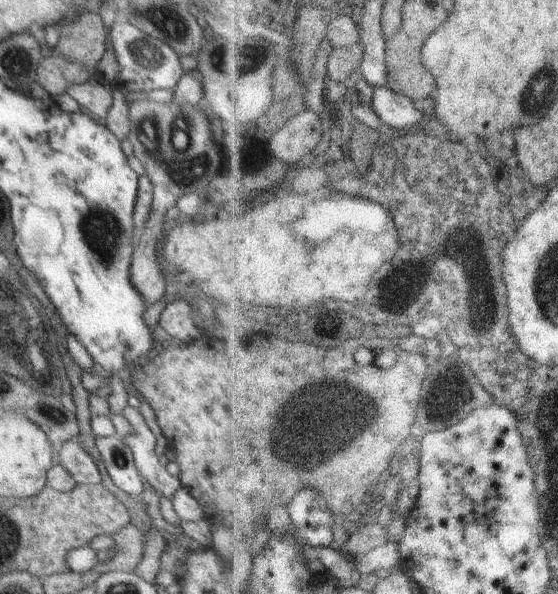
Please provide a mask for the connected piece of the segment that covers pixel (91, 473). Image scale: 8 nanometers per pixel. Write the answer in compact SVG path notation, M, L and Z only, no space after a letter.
M75 438L63 443L58 460L77 483L82 485L102 483L102 478L93 458L79 446Z

